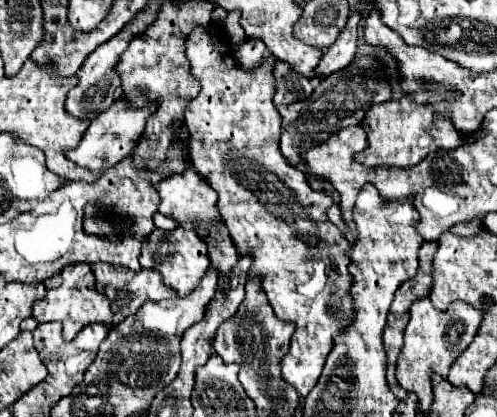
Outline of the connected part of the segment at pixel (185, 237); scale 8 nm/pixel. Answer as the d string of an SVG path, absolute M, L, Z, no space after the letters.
M180 226L180 228L172 230L172 232L164 232L164 230L156 228L148 236L146 246L142 248L140 264L142 264L142 268L158 270L162 274L162 278L164 278L164 284L178 290L178 294L182 298L182 296L190 294L200 284L200 280L208 272L210 260L208 260L206 244L194 234L194 230L190 230L186 226Z

